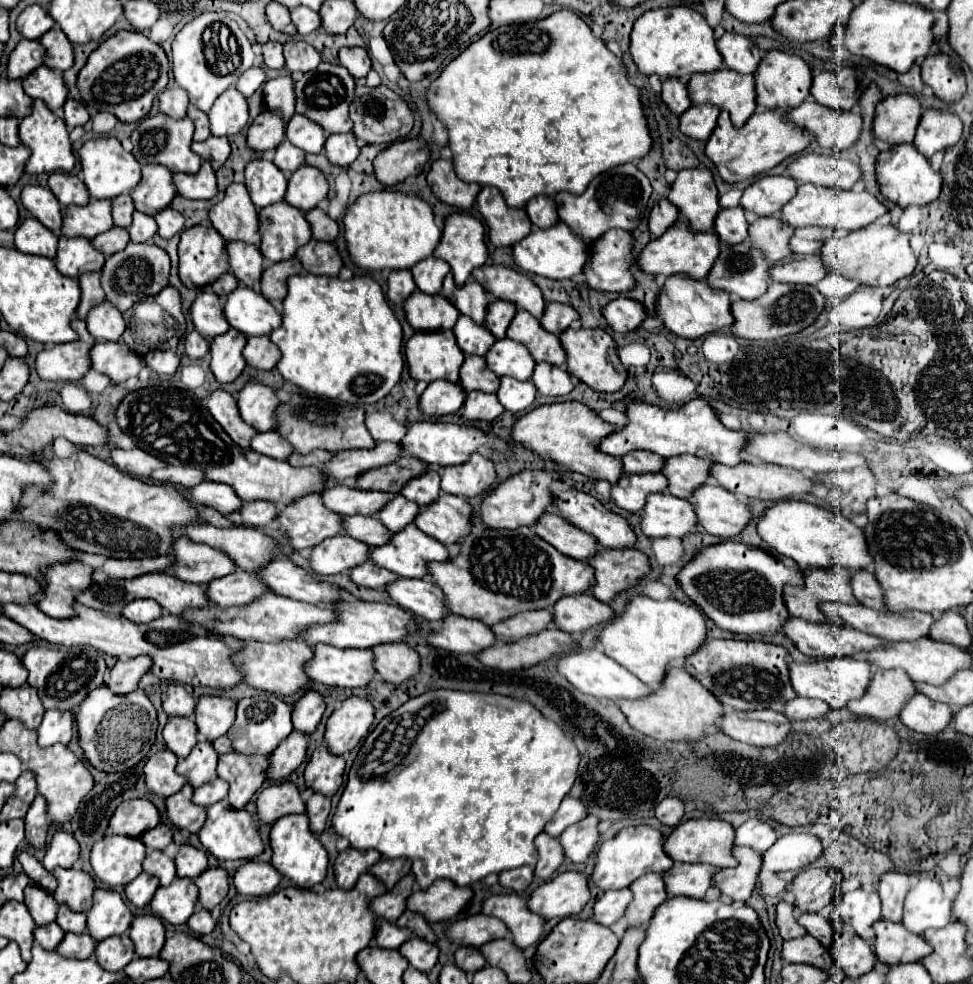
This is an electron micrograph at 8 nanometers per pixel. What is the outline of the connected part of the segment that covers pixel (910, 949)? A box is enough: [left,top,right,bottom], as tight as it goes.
[873,919,933,965]

